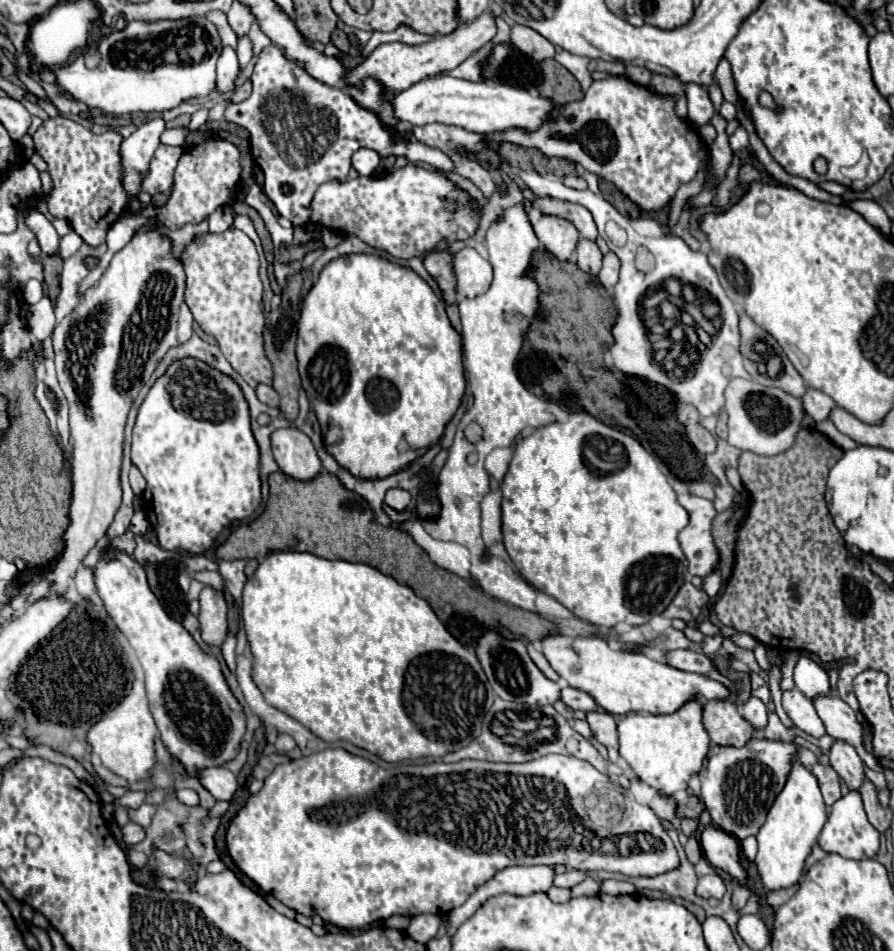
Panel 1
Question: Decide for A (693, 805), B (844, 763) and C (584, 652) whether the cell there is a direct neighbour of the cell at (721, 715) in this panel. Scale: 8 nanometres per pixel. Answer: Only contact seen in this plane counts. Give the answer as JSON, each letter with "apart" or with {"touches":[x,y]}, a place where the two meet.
{"A":"apart","B":"apart","C":{"touches":[718,700]}}

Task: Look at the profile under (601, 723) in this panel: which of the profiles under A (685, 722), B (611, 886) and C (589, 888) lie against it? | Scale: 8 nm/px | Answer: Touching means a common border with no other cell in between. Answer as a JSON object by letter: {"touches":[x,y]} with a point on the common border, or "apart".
{"A":{"touches":[617,733]},"B":"apart","C":"apart"}

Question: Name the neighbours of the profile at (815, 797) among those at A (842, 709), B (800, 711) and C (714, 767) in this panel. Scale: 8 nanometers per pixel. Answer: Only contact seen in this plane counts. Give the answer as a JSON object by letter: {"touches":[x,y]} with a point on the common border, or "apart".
{"A":"apart","B":"apart","C":{"touches":[776,797]}}

